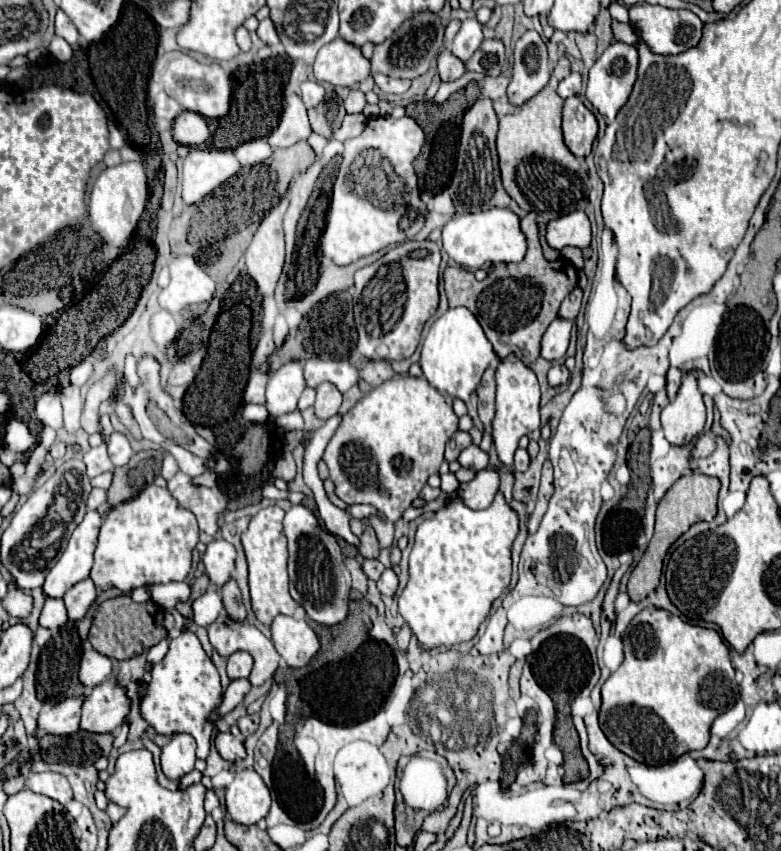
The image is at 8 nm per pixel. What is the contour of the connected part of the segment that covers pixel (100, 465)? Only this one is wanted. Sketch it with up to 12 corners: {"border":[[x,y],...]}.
{"border":[[105,442],[83,456],[89,478],[113,470]]}

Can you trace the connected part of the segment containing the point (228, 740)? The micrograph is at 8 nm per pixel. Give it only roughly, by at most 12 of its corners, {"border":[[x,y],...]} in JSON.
{"border":[[219,732],[215,748],[227,762],[245,758],[245,746],[231,732]]}

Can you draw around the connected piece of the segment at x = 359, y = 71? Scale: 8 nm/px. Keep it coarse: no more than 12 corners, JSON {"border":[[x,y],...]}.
{"border":[[335,38],[319,50],[319,82],[351,88],[371,76],[361,48]]}

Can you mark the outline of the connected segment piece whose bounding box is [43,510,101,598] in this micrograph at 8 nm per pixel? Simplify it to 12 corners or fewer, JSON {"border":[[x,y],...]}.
{"border":[[87,512],[57,564],[43,596],[63,594],[89,576],[99,512]]}

